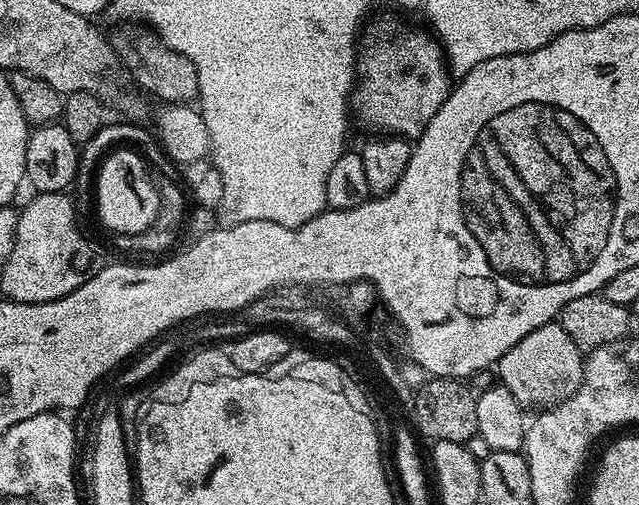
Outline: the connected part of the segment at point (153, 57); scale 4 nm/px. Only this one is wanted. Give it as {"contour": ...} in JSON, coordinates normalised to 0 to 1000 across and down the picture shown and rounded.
{"contour":[[[191,48],[183,55],[186,59],[175,67],[175,89],[182,111],[186,123],[197,133],[197,143],[205,156],[236,196],[249,194],[246,200],[254,206],[297,206],[308,196],[310,145],[307,127],[300,127],[294,111],[263,97],[246,65],[227,50]]]}

